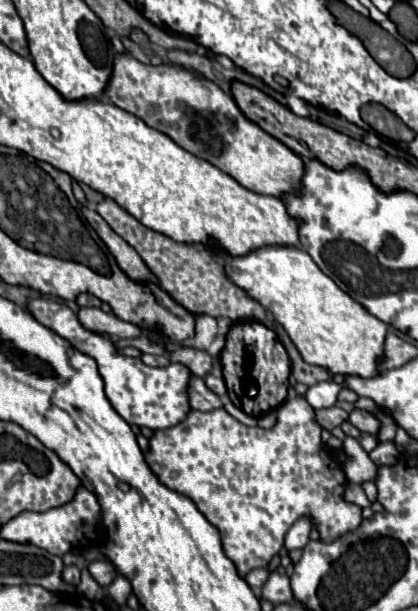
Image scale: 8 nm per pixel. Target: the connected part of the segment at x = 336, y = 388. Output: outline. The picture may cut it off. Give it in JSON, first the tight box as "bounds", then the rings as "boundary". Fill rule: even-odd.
{"bounds":[306,381,342,410],"boundary":[[[333,381],[320,382],[320,384],[314,384],[308,388],[306,392],[306,400],[310,400],[310,406],[314,410],[320,410],[320,408],[330,408],[334,406],[336,398],[342,389],[342,385]]]}

